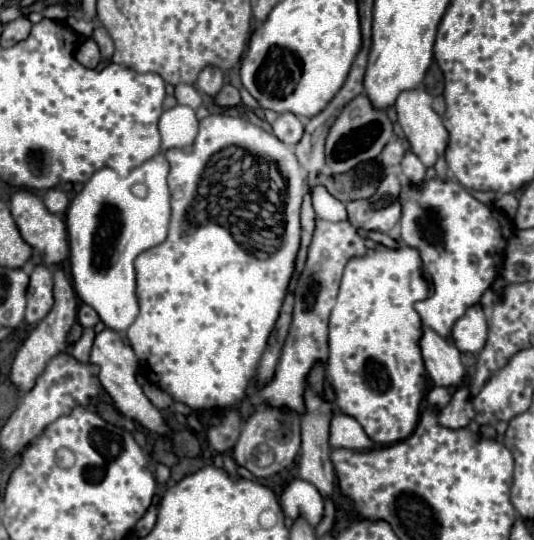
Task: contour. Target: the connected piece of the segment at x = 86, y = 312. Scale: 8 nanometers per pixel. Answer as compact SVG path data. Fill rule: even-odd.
M81 305L79 307L79 323L83 325L83 327L95 327L101 319L99 319L99 315L97 315L97 311L93 309L93 307L89 307L89 305Z

